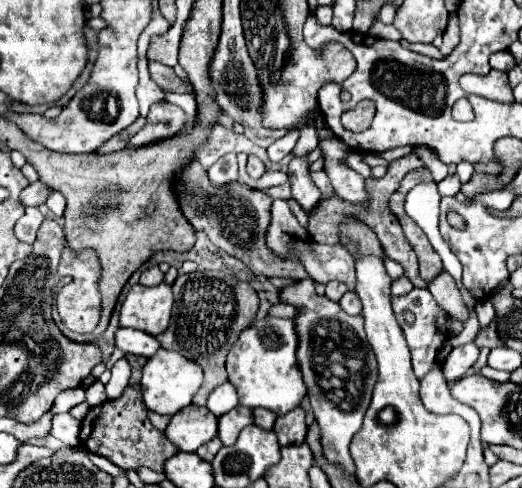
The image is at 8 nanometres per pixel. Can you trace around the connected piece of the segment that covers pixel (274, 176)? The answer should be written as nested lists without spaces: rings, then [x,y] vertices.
[[[238,154],[238,164],[240,164],[240,180],[250,188],[266,188],[266,186],[272,186],[272,184],[284,184],[288,180],[286,173],[272,170],[267,170],[258,180],[248,178],[246,176],[246,154],[244,154],[242,162],[240,162],[240,154]]]

